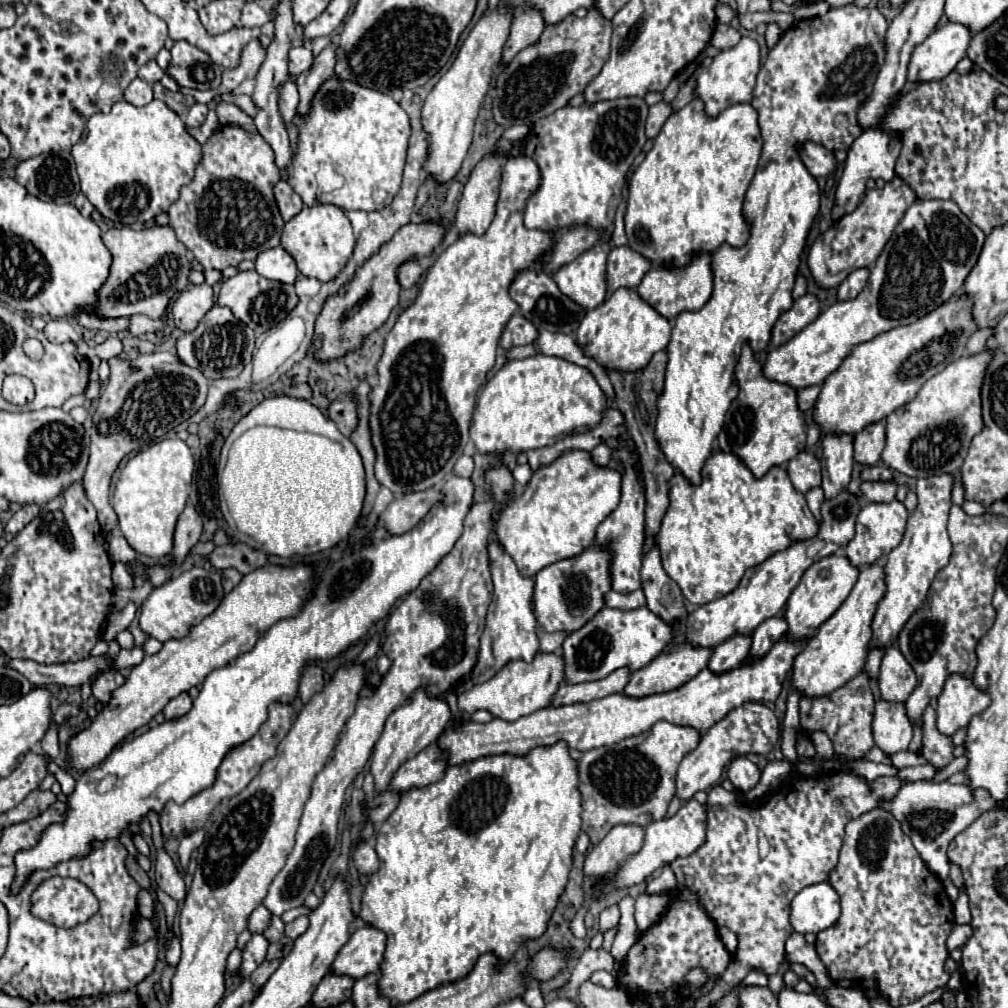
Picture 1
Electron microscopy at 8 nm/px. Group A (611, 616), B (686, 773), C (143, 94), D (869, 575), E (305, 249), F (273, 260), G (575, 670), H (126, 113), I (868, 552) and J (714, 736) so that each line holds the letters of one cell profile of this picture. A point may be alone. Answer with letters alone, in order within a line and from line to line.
A G
B J
C
D
E
F
H
I

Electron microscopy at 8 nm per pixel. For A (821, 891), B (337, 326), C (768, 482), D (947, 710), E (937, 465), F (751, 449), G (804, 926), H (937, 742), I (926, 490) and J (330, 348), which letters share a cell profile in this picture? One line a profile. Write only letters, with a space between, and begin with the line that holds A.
A G
B J
C
D
E
F
H
I

